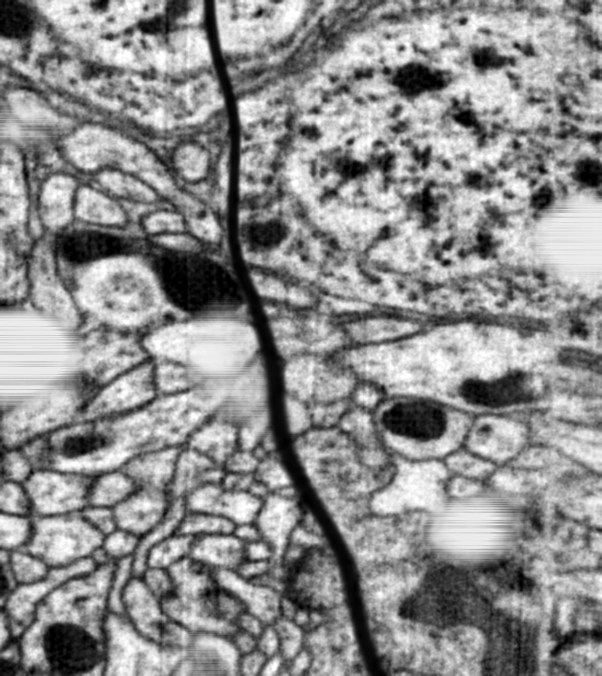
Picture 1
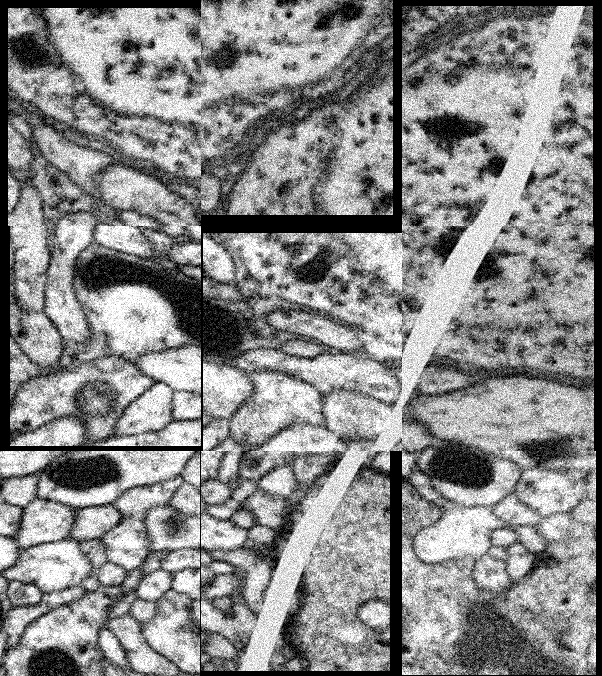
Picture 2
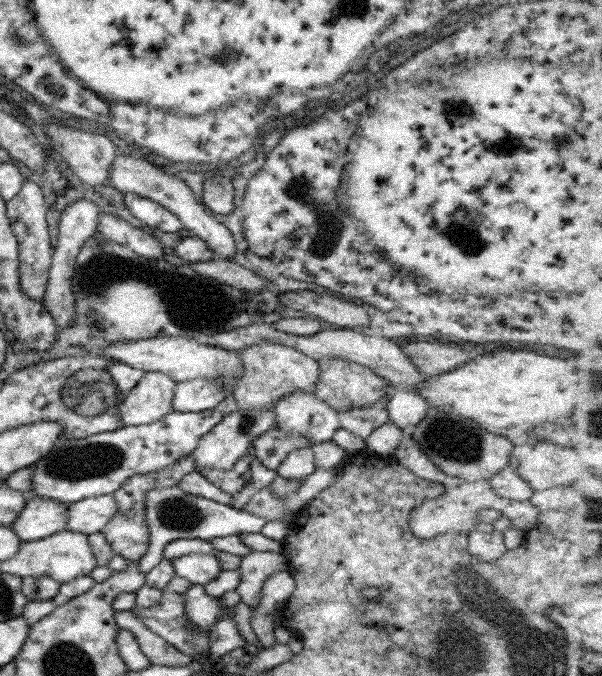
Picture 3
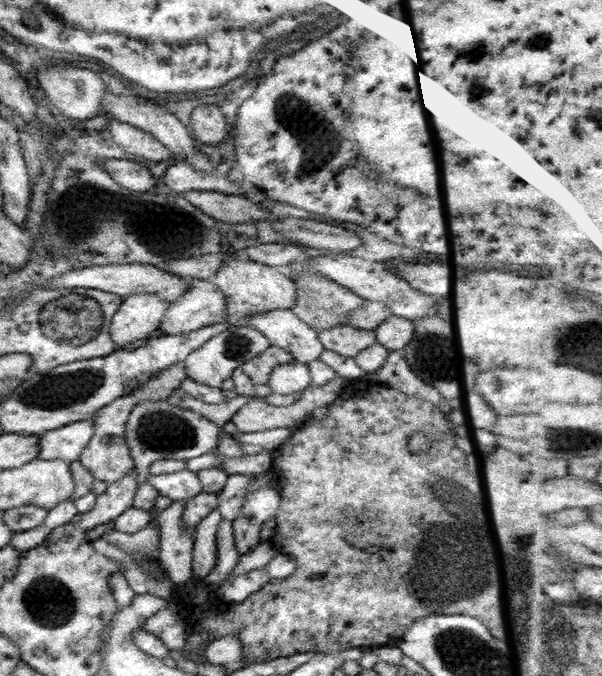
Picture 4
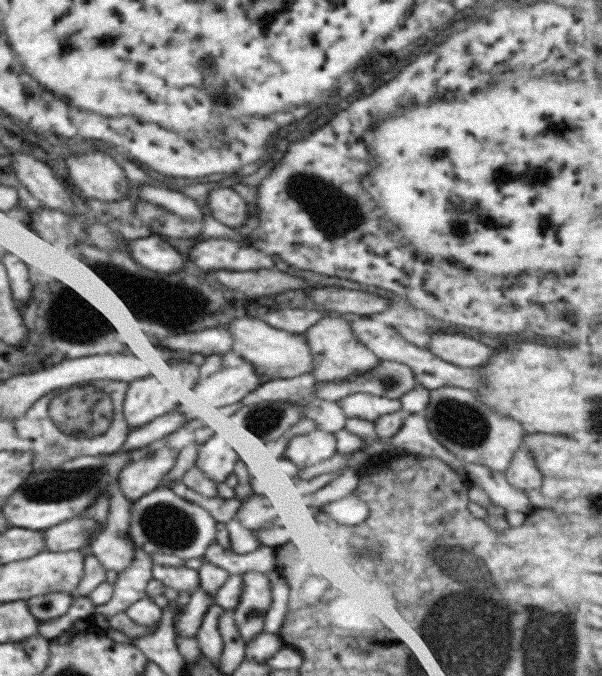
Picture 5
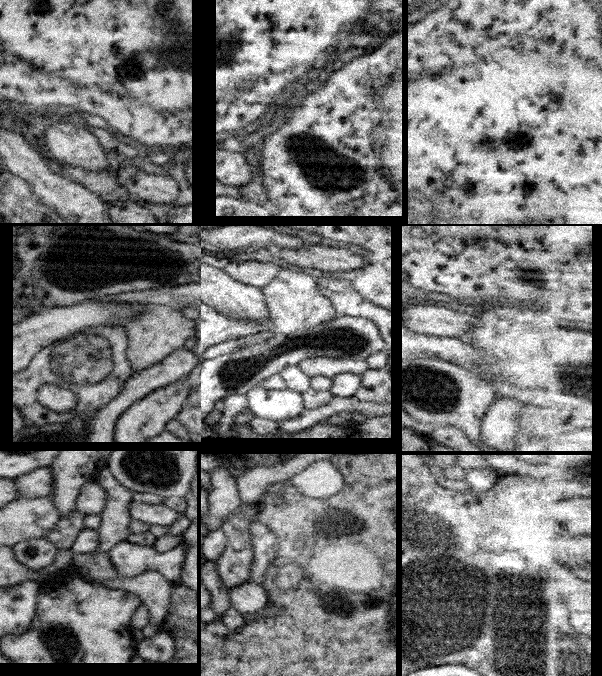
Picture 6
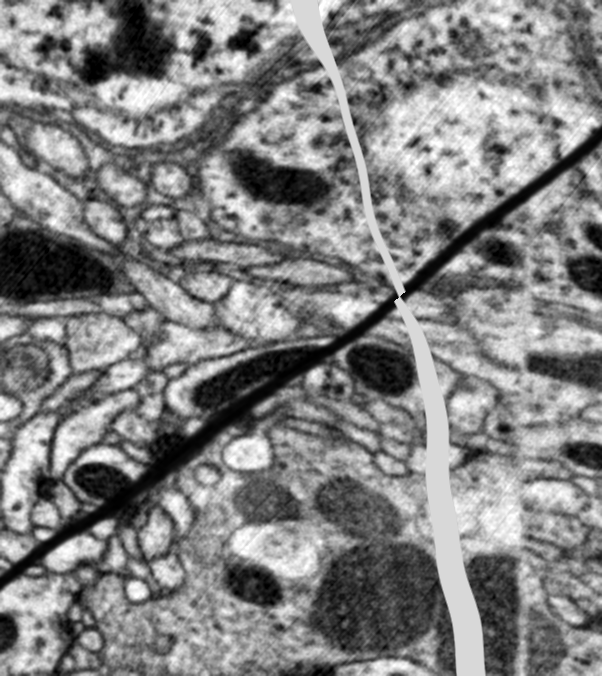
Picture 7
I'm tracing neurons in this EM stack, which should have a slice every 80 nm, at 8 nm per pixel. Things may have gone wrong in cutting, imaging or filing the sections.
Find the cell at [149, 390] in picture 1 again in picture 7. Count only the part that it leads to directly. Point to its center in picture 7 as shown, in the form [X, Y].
[94, 341]

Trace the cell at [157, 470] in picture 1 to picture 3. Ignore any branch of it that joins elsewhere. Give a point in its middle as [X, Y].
[128, 533]

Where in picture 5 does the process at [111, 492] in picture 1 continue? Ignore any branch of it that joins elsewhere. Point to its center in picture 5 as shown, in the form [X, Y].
[76, 534]

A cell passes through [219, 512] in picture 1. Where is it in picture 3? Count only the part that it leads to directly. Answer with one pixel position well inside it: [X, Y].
[170, 514]

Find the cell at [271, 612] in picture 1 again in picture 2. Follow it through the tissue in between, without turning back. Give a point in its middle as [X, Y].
[242, 628]

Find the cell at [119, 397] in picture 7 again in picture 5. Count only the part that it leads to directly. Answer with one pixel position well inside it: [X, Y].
[143, 476]

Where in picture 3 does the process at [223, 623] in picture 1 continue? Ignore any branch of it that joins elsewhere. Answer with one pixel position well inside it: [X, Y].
[168, 620]

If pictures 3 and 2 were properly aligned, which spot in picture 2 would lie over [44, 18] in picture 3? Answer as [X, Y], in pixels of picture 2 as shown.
[52, 34]

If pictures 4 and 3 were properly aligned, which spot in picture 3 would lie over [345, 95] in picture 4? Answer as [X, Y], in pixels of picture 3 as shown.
[357, 173]

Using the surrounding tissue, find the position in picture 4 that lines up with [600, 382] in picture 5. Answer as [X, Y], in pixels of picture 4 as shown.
[573, 308]

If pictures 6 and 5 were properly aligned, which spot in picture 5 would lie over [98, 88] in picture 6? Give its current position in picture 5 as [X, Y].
[128, 123]

